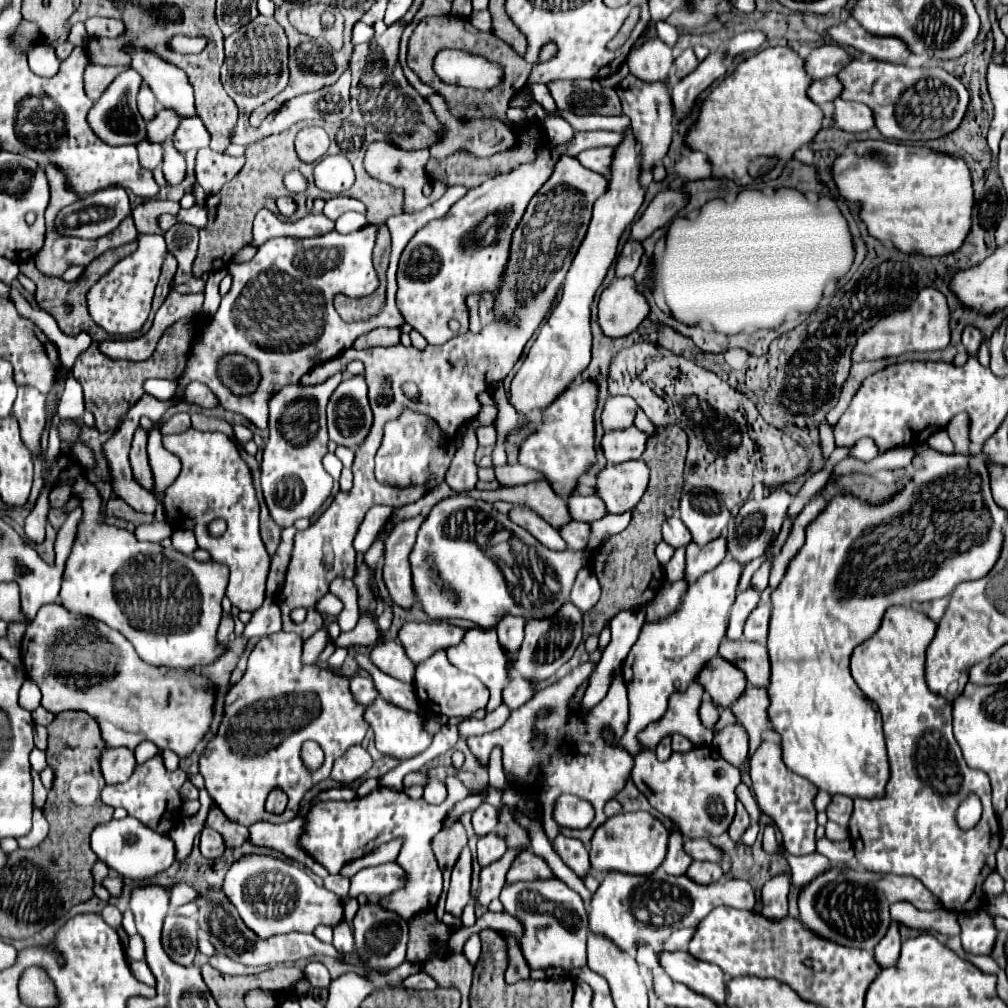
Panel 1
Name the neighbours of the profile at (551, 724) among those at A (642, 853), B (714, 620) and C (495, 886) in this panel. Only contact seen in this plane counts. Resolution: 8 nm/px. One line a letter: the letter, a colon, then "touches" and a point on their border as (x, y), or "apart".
A: touches (595, 830)
B: touches (628, 717)
C: apart

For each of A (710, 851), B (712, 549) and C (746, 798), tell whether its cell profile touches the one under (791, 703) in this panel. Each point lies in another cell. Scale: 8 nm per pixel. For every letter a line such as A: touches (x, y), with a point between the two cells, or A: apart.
A: apart
B: apart
C: apart

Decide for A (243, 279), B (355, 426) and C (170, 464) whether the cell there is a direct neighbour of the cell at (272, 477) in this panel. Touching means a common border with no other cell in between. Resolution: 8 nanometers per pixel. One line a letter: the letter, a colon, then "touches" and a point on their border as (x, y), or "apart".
A: touches (268, 406)
B: touches (326, 407)
C: apart

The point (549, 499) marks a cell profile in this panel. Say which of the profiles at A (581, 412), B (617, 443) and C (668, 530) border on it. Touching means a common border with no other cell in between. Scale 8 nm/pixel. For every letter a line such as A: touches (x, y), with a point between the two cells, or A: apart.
A: touches (554, 489)
B: apart
C: apart

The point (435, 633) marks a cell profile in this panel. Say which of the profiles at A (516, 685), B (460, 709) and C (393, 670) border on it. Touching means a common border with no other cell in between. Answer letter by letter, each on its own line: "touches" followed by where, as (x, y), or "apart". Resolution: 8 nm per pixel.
A: apart
B: touches (430, 656)
C: touches (405, 653)

